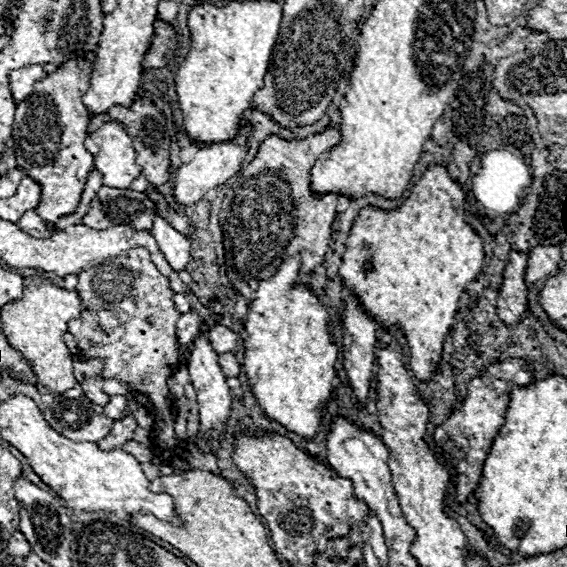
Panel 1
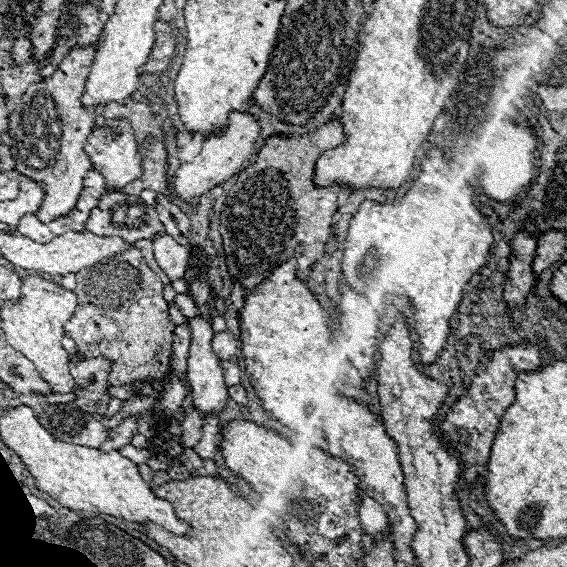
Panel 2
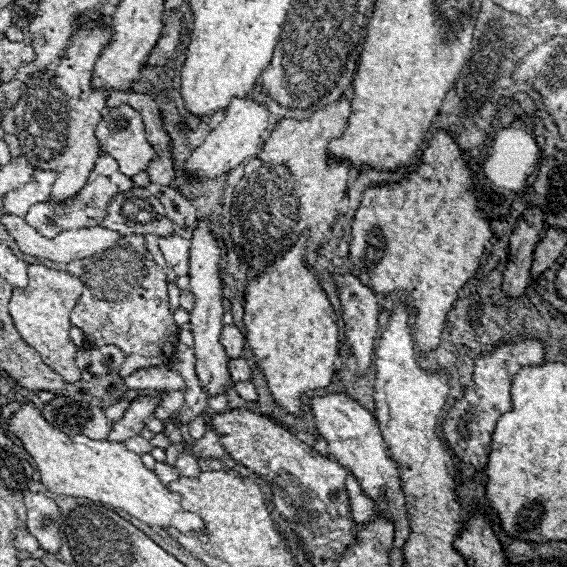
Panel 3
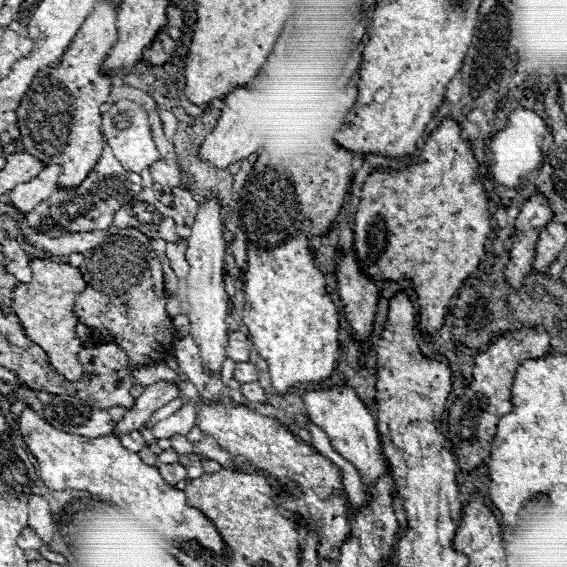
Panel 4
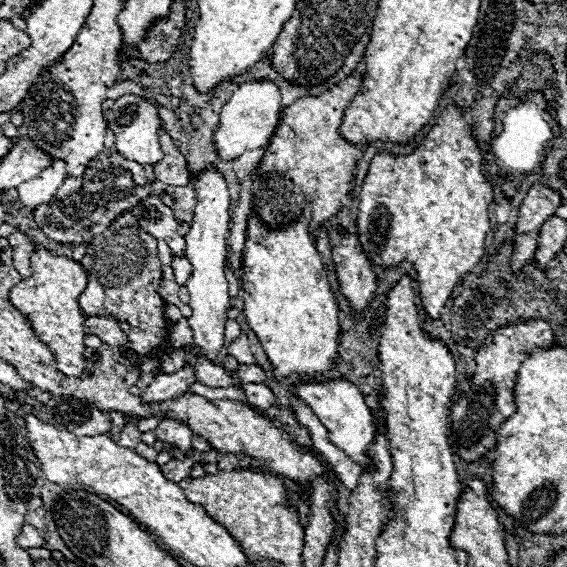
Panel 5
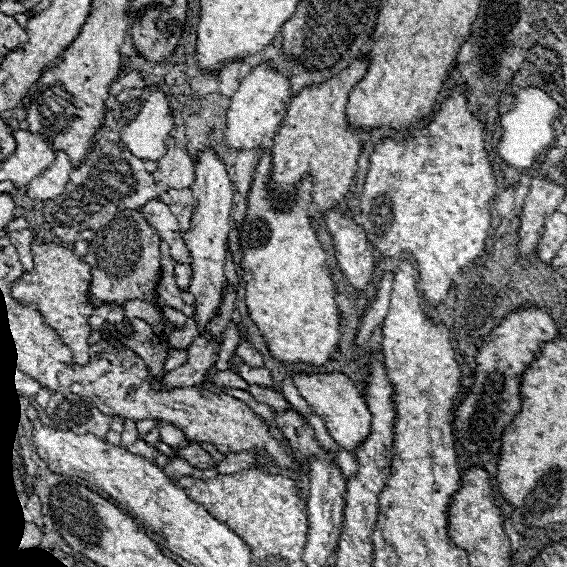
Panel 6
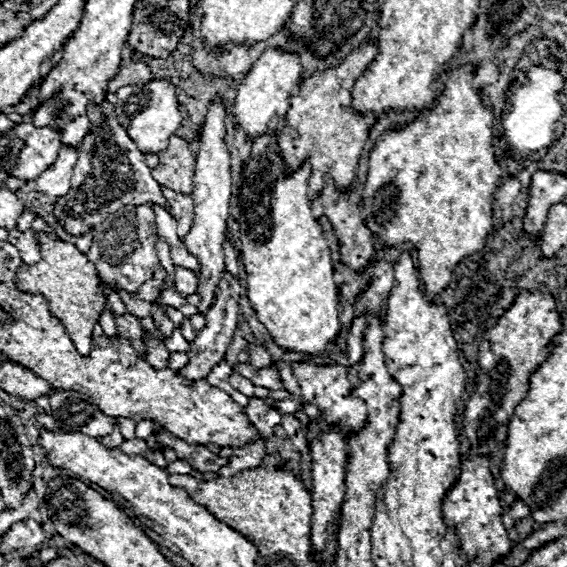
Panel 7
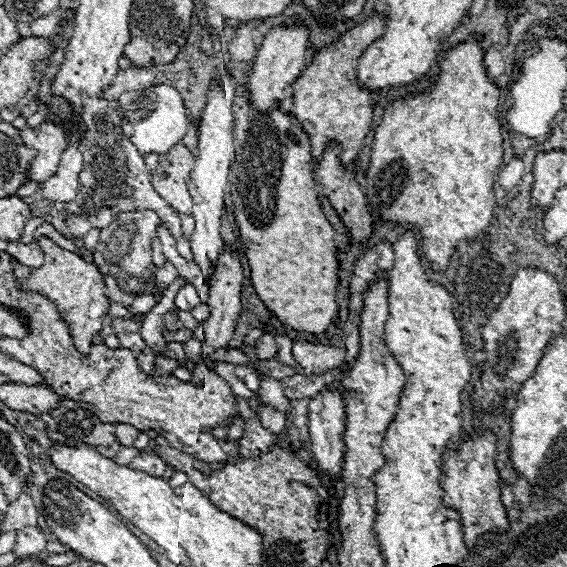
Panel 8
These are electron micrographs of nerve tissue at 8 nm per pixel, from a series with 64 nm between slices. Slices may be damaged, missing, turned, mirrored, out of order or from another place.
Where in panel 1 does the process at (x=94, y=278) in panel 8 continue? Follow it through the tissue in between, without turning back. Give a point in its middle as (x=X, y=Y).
(x=35, y=324)

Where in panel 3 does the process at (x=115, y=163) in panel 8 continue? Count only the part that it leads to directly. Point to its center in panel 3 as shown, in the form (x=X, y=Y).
(x=86, y=210)

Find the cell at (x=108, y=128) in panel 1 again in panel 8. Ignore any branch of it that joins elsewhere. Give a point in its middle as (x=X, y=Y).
(x=153, y=118)

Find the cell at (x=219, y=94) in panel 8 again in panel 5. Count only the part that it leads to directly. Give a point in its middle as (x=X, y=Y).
(x=206, y=245)

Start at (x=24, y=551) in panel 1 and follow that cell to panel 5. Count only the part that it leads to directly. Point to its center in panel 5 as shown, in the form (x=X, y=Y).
(x=30, y=538)

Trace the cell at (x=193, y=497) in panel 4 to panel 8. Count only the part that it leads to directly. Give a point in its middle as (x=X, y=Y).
(x=278, y=496)

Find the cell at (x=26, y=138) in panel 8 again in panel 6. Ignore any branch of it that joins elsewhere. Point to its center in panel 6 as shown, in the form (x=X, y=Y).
(x=34, y=156)

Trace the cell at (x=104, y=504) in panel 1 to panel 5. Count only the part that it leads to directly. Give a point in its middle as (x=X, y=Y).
(x=99, y=462)

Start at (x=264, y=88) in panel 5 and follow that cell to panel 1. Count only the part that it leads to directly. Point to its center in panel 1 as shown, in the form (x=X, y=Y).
(x=214, y=166)

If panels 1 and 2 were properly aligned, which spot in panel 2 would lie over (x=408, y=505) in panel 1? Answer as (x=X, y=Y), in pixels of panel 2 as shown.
(x=412, y=499)

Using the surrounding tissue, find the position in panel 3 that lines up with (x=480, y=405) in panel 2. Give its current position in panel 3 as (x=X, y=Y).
(x=476, y=411)

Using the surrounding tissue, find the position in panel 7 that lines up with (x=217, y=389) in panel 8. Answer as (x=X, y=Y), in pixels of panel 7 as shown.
(x=216, y=399)

